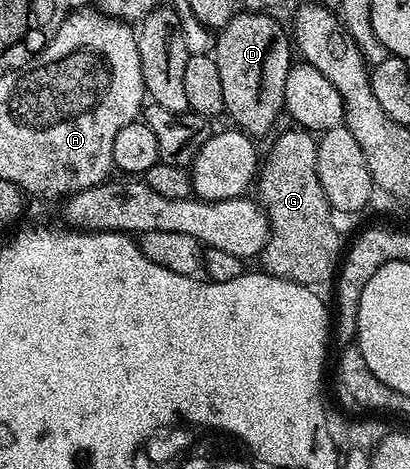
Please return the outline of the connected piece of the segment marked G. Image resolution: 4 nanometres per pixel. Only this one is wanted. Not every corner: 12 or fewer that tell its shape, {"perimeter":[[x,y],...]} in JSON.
{"perimeter":[[316,134],[265,153],[262,272],[320,287],[341,264]]}

